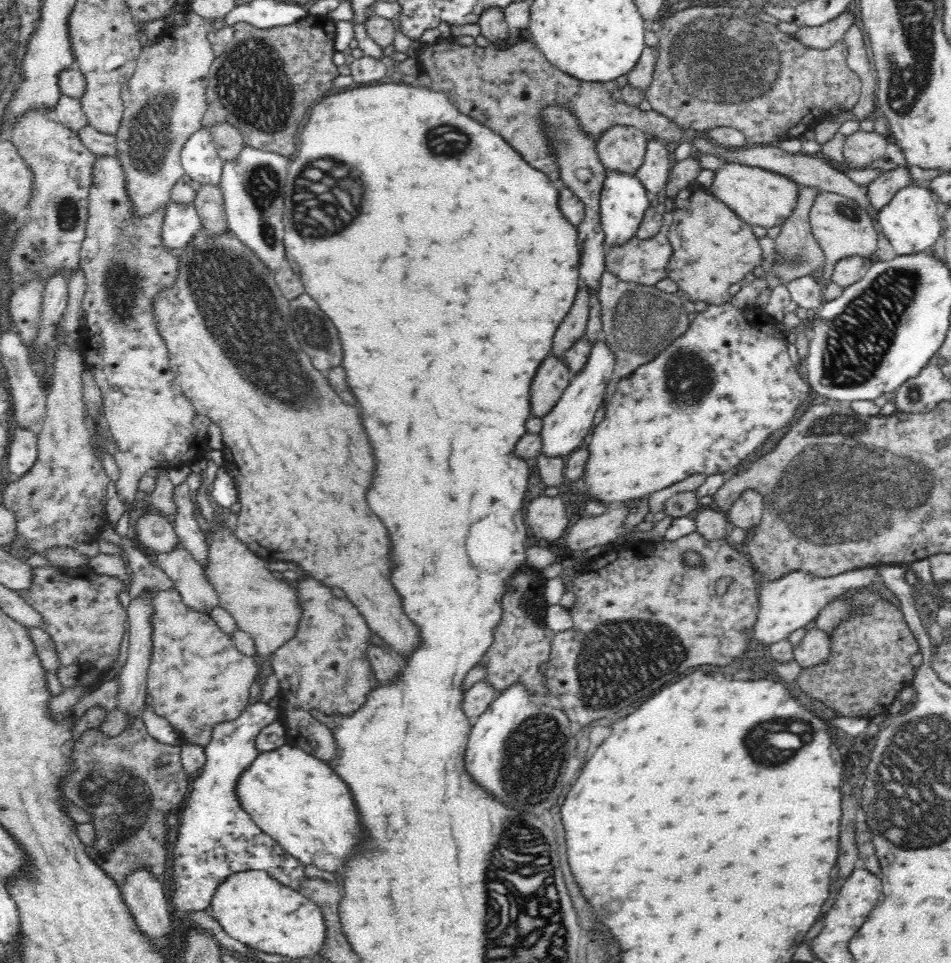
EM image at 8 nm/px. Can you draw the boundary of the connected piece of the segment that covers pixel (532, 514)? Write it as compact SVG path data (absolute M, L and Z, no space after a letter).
M546 495L530 500L524 520L538 537L551 542L564 537L569 524L562 499Z

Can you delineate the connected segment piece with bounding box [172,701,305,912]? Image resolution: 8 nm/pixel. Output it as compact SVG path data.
M258 701L249 704L241 710L241 713L229 721L217 722L211 726L211 738L206 746L203 746L205 763L201 766L200 775L194 780L192 792L186 800L186 808L182 812L182 820L179 822L176 845L172 851L172 904L179 912L194 909L205 909L210 906L213 892L217 884L232 871L244 869L264 869L272 875L272 878L280 883L298 888L300 879L304 877L305 864L290 854L279 842L276 842L269 834L266 834L250 817L237 801L235 782L241 770L247 767L253 758L257 757L258 747L256 738L260 731L271 722L279 720L279 712L269 703Z

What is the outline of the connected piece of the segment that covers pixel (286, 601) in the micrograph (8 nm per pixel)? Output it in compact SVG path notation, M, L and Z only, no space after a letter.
M222 526L214 532L212 542L208 544L208 554L202 571L206 583L216 593L219 606L226 608L234 617L237 628L247 632L254 640L258 659L271 661L276 648L293 637L299 612L295 594L292 592L292 582L274 578L272 572L265 567L266 563L226 526Z

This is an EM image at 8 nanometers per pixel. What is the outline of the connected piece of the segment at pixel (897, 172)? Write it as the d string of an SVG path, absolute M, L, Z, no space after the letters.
M896 168L870 182L867 185L867 197L877 211L882 210L901 186L912 183L912 181L906 168Z

